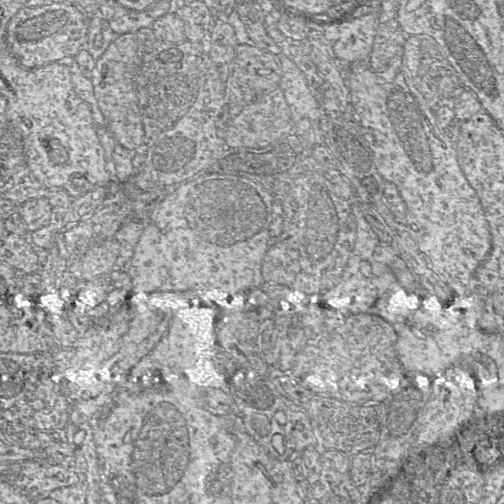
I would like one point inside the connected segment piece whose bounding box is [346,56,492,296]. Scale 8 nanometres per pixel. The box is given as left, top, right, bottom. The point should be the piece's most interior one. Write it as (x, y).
(444, 215)

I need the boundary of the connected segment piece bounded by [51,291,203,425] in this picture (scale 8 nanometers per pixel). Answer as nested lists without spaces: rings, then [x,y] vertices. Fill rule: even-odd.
[[[160,291],[153,293],[132,294],[128,301],[105,323],[96,327],[88,327],[83,336],[71,346],[51,353],[52,360],[60,379],[62,393],[69,401],[69,422],[81,425],[96,415],[124,385],[131,369],[152,349],[168,332],[172,320],[178,310],[199,307],[202,302],[193,291]]]

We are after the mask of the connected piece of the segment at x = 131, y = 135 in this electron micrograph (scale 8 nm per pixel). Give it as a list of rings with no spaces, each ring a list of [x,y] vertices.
[[[135,32],[120,35],[96,61],[91,78],[94,94],[105,117],[107,129],[122,147],[135,151],[143,145],[144,127],[134,84],[138,44]]]

